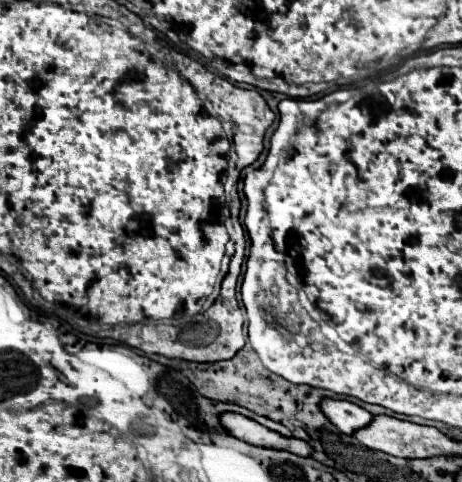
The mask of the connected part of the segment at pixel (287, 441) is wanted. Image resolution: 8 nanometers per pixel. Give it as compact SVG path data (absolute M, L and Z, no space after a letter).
M227 412L227 414L223 414L221 422L223 422L223 428L229 430L235 438L249 442L253 446L271 446L277 450L291 450L293 454L299 454L299 456L311 456L311 446L307 446L307 442L295 440L295 438L285 438L241 414Z

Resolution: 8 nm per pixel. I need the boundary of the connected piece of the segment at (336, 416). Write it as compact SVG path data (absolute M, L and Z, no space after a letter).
M325 398L323 412L347 436L353 436L357 430L369 426L373 420L373 416L367 410L363 410L361 406L357 406L353 402L347 402L347 400L327 400Z

